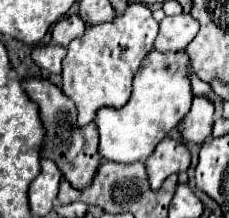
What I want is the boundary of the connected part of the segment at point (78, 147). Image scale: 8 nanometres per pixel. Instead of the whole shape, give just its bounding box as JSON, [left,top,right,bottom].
[22,78,100,188]

